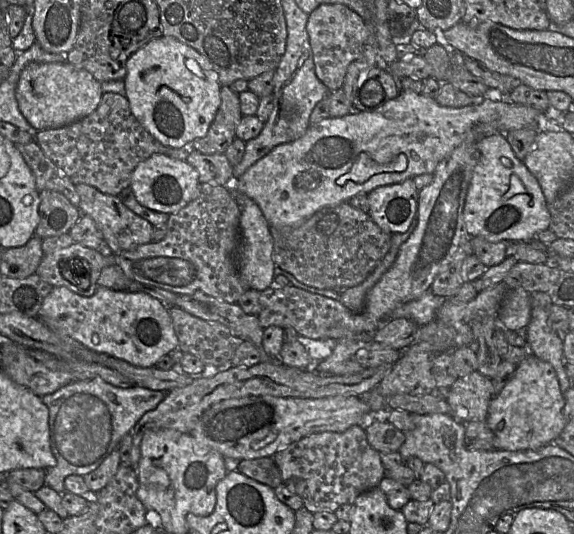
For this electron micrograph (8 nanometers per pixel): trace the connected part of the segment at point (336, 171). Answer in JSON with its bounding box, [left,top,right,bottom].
[235,89,543,227]

